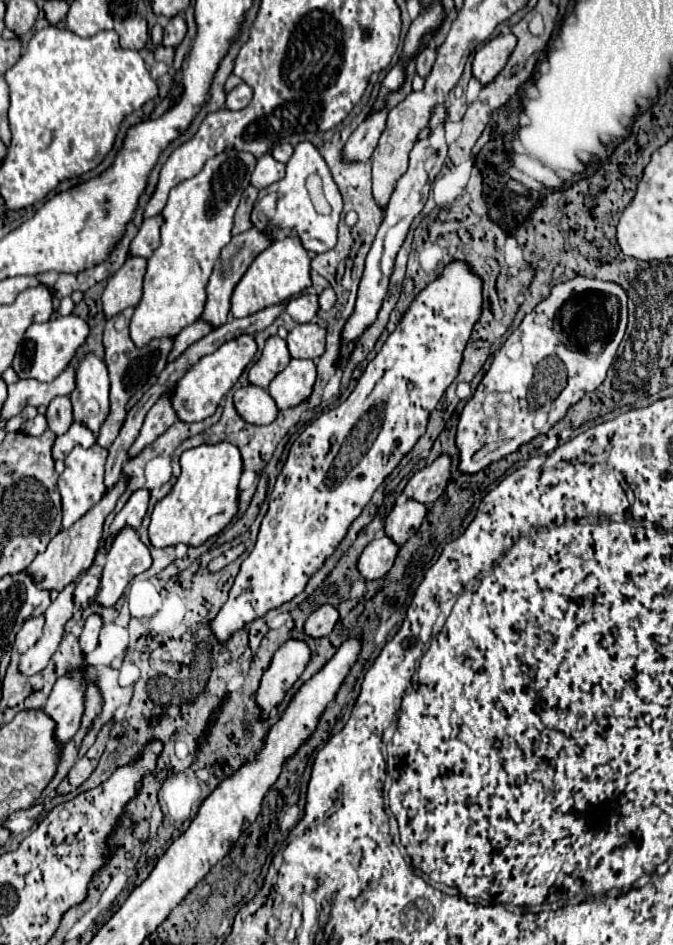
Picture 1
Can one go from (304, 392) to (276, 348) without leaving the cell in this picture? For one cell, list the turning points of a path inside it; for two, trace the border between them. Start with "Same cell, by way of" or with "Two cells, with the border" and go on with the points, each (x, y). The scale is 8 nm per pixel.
Two cells, with the border (268, 389), (271, 380), (273, 380), (273, 378), (275, 378), (275, 376), (277, 376), (279, 372), (282, 372), (292, 359)

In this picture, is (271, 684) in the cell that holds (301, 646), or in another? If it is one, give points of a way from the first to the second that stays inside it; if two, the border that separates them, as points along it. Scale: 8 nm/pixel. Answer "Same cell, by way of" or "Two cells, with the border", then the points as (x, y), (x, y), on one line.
Same cell, by way of (282, 665)

